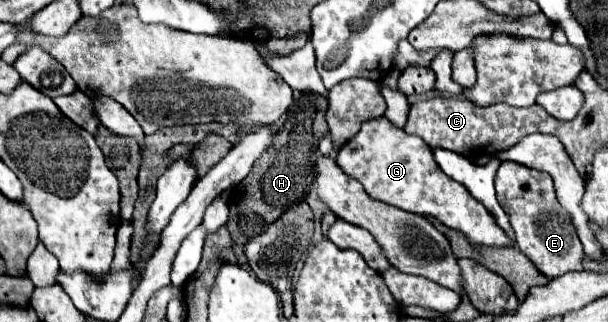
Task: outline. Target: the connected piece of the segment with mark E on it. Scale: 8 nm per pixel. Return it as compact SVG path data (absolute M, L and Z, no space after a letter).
M501 162L495 178L497 200L507 212L515 230L519 250L549 278L563 276L571 270L583 270L583 248L569 214L557 202L553 178L547 172L527 168L517 162Z

